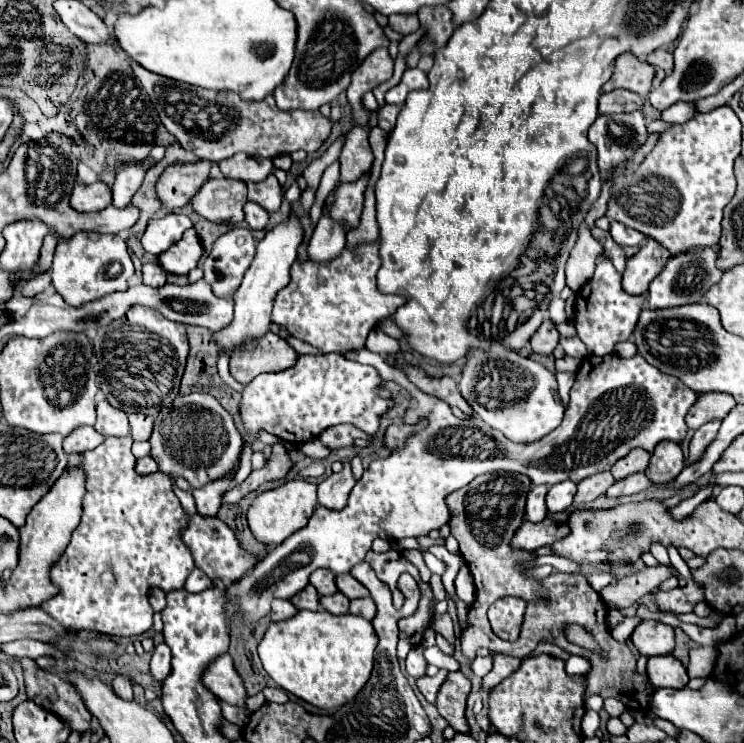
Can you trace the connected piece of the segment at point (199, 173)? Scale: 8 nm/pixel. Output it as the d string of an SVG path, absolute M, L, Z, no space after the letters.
M209 161L169 165L157 179L157 197L163 207L177 209L187 205L201 185L209 179Z

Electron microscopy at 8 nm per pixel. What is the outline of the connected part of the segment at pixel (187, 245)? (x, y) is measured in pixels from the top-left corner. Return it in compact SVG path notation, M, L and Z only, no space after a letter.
M191 227L185 231L185 235L179 239L177 245L169 247L169 251L163 251L157 259L167 273L187 275L191 269L197 267L201 255L203 255L203 247L199 243L197 231Z

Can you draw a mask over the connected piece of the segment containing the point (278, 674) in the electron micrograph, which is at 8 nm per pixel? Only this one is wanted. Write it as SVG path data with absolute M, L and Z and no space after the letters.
M299 611L295 617L271 623L259 643L263 669L285 691L319 707L333 709L349 703L367 683L373 669L377 633L359 615L331 615L327 611Z

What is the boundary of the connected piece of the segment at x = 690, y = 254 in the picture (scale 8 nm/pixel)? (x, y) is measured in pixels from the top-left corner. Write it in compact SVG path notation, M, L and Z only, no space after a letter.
M701 247L701 251L685 251L685 255L673 255L663 271L649 285L649 309L667 309L673 305L699 303L703 295L723 277L723 271L717 267L717 255L721 247Z

